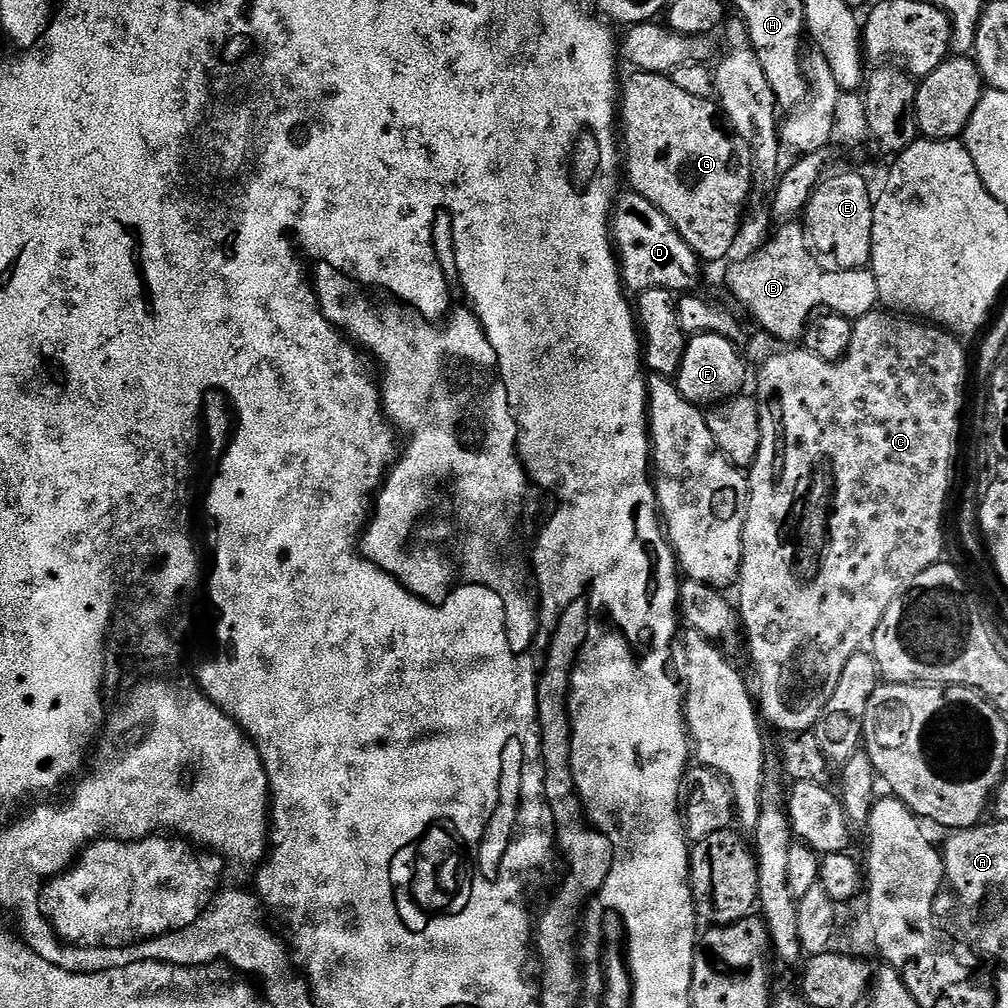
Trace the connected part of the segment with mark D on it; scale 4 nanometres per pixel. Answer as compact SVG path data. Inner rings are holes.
M624 190L617 195L610 213L612 243L620 266L620 279L629 293L639 294L651 288L665 288L673 294L688 294L700 284L700 257L686 246L682 234L646 198Z

